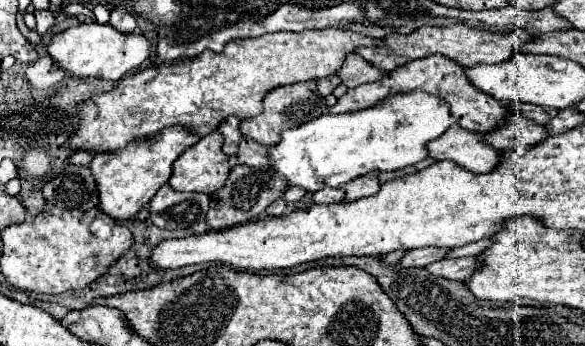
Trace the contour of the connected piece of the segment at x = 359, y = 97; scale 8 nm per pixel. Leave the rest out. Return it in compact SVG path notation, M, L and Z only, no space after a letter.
M430 55L424 59L416 59L412 63L406 63L390 73L386 73L380 81L374 83L366 83L366 85L358 85L354 89L348 89L348 93L344 97L338 99L338 103L330 109L332 113L348 113L348 111L358 111L358 109L366 109L382 99L386 99L388 95L394 93L404 93L404 91L426 91L432 95L442 97L448 105L450 111L456 119L460 119L460 125L468 131L476 131L476 133L490 133L492 129L498 129L502 123L508 121L508 117L516 117L516 113L512 109L508 109L508 105L502 105L498 99L482 93L480 89L476 89L470 79L466 77L466 71L462 65L456 65L452 59L444 57L444 55Z

